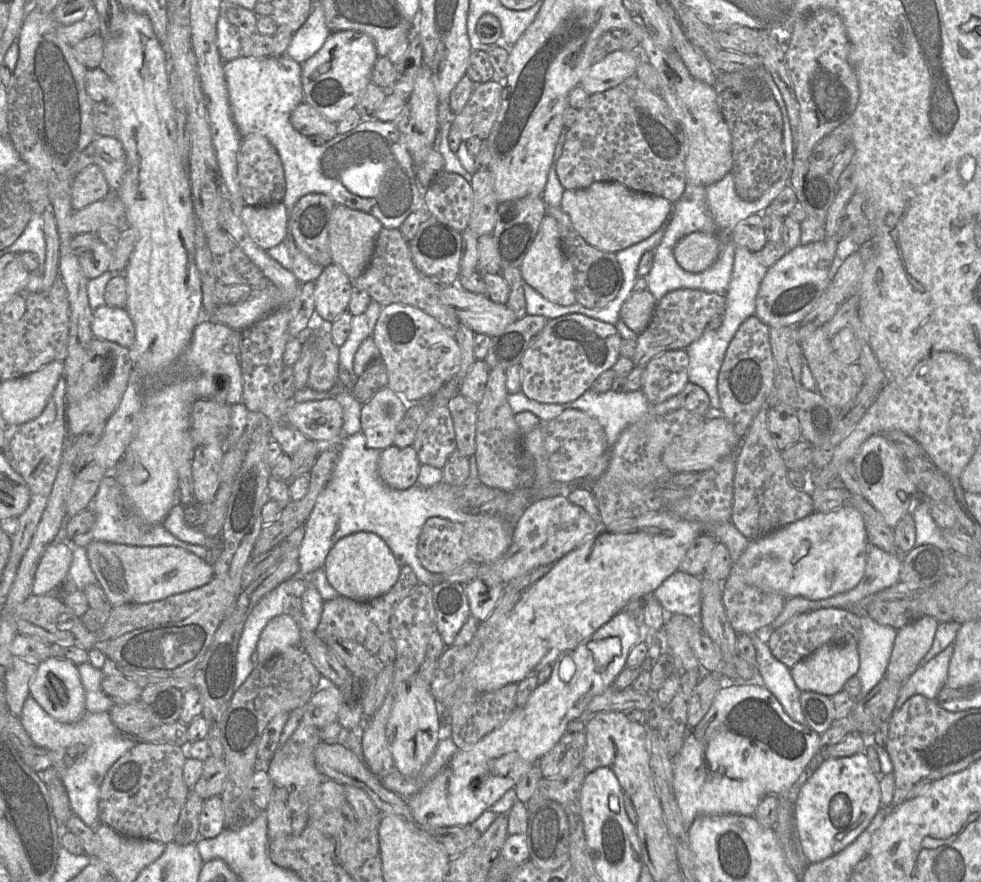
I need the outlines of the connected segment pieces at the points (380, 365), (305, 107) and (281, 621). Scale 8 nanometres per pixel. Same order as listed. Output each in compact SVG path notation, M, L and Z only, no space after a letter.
M381 357L373 359L364 372L357 378L352 395L364 404L378 391L388 386L387 368Z
M300 103L291 113L292 126L302 135L321 135L326 141L333 139L337 133L337 123L322 115L308 103Z
M290 614L272 618L259 637L256 646L257 663L263 663L286 647L301 646L299 627Z

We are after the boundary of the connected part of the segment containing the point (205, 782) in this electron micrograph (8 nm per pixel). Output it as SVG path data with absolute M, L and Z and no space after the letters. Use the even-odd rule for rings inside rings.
M210 756L204 762L202 776L192 791L204 800L213 797L221 796L227 781L228 771L225 760Z

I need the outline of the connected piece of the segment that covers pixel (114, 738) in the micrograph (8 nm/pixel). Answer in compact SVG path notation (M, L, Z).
M90 662L78 665L78 671L85 691L86 714L75 723L61 723L52 718L30 695L24 702L19 717L24 729L37 747L49 749L59 760L54 766L69 798L71 811L87 826L99 823L99 795L101 784L110 767L136 742L121 732L110 718L113 701L104 693L101 683L106 673Z

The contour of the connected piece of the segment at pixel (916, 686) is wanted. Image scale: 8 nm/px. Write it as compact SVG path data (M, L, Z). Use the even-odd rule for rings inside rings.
M953 644L941 651L926 664L921 664L903 683L894 712L913 695L923 695L935 700L941 688L946 684L949 663L953 654Z

